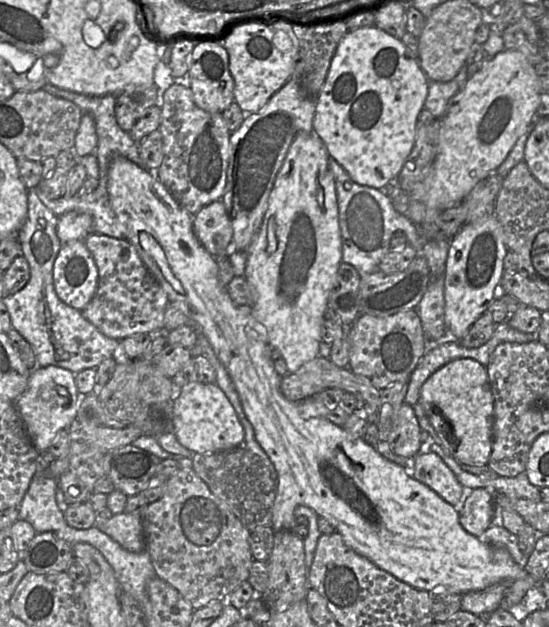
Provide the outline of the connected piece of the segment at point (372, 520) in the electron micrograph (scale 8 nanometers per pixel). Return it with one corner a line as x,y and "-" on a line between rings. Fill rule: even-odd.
118,156
112,160
109,167
107,189
111,208
119,223
124,228
124,239
126,239
134,247
142,262
159,281
161,287
166,292
169,301
184,305
185,314
189,318
193,319
201,328
217,358
225,367
235,386
243,407
243,411
254,429
257,442
275,466
278,474
278,484
271,520
271,527
273,528
274,532
281,530
294,530
294,509
298,505
305,505
314,510
318,516
327,519
333,525
336,532
341,535
344,543
356,553
369,559
380,569
392,574
394,577
407,583
408,585
418,590
425,590
429,592
449,592
464,595
471,591
484,590
493,584
502,582
512,583
516,580
524,578
527,575
526,569
516,563
506,548
490,546
480,538
468,533
460,524
459,512
455,509
455,507
446,502
431,488
419,482
413,476
410,476
404,467
384,458
374,448
369,446
363,438
354,438
350,436
343,429
343,427
337,426
327,419
321,417
303,417
299,410
301,402
292,402
285,398
281,392
282,378
275,370
274,363
271,358
271,347
267,341
265,328
252,317
251,307
249,305
235,304
230,298
227,289
220,285
215,258
204,249
194,234
192,227
193,216
178,205
164,185
158,180
158,178
156,178
154,171
150,171
144,166
139,166
122,156

